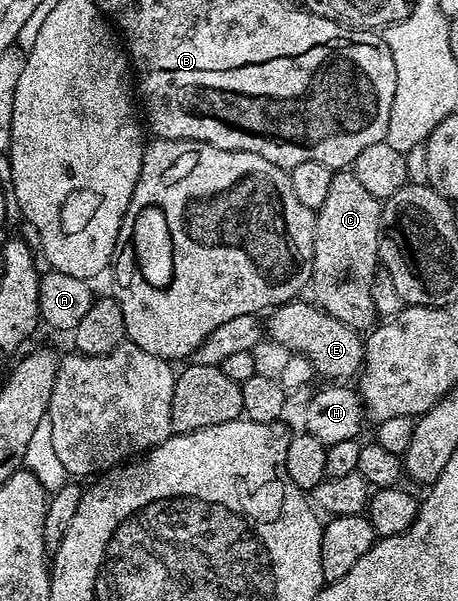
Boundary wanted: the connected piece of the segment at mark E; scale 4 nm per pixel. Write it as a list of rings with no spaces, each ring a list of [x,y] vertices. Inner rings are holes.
[[[303,299],[289,300],[274,308],[266,320],[269,337],[294,354],[304,355],[314,370],[321,376],[333,377],[335,381],[353,378],[362,370],[365,359],[364,338],[349,324],[331,317],[316,304],[307,304]]]

